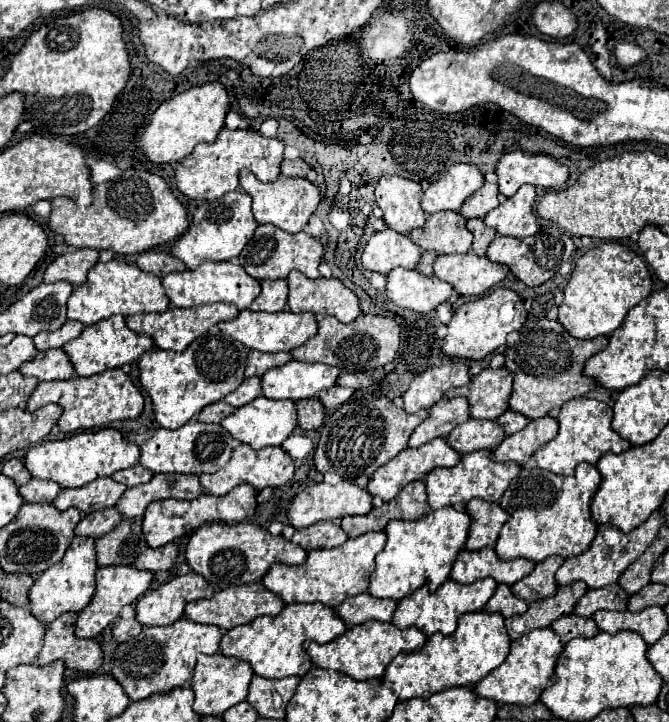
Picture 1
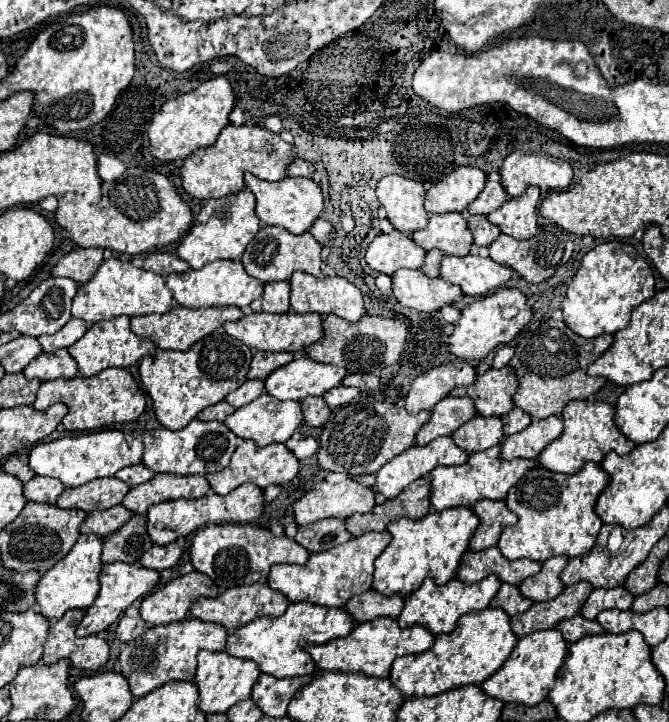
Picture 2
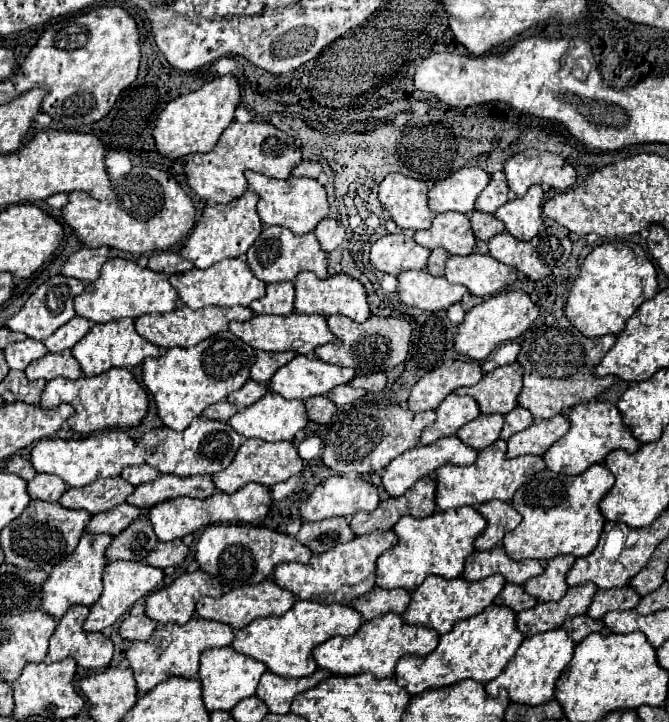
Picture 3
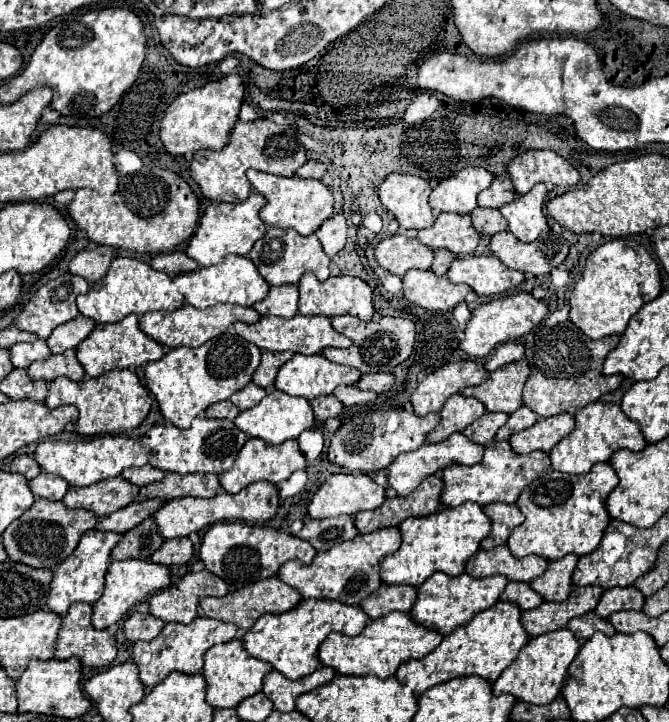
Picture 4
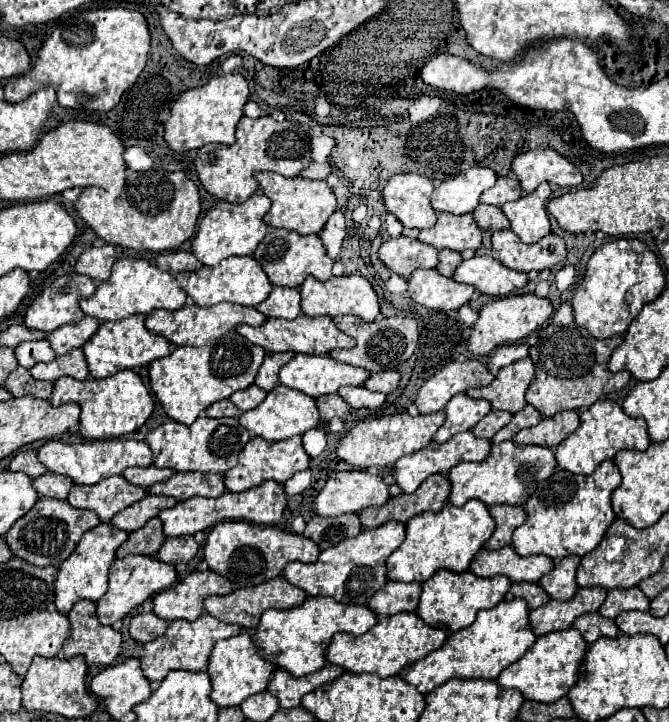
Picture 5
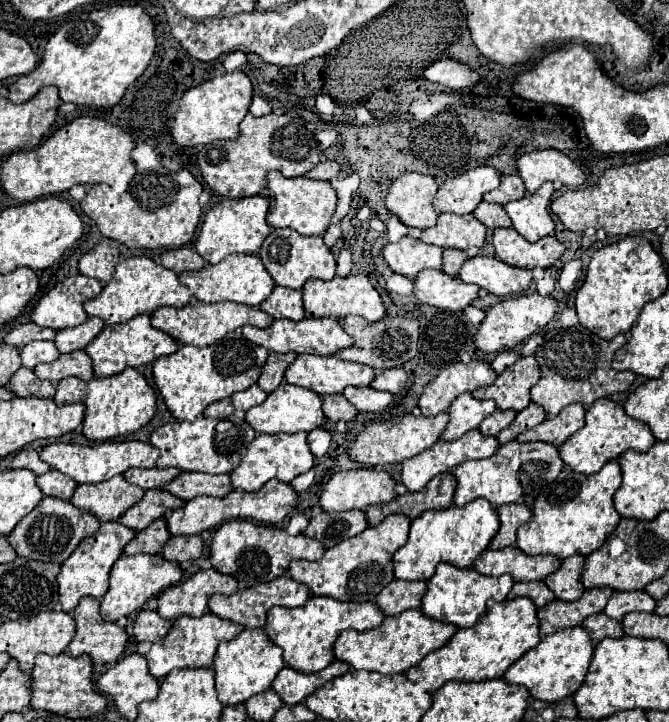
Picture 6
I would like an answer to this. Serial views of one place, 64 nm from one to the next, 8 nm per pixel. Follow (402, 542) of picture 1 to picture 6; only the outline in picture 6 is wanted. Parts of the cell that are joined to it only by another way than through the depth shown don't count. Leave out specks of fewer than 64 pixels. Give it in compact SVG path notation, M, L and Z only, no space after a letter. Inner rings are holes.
M476 498L466 506L450 506L448 510L428 510L412 520L408 542L394 554L394 574L400 580L430 580L440 562L468 568L484 552L500 528L494 506Z

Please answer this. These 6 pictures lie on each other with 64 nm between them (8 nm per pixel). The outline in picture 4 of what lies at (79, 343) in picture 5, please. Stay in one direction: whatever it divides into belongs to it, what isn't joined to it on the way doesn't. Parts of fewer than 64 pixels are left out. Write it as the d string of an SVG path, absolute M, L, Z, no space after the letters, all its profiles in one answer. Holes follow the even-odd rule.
M78 316L76 320L70 320L60 328L56 328L46 342L54 354L60 354L70 348L76 348L82 340L86 340L94 330L94 326L96 326L94 320L88 320L86 316Z

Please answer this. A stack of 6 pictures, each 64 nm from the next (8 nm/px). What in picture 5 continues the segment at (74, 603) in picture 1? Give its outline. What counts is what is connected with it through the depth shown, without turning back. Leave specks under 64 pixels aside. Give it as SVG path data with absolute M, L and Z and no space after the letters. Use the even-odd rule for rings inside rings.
M104 522L82 536L76 550L60 564L60 570L58 570L58 576L56 576L56 582L54 582L54 586L56 586L54 588L54 594L56 594L54 604L62 614L68 614L78 600L88 598L88 600L98 602L104 596L104 592L108 588L110 564L116 560L116 550L126 540L128 540L128 532L124 532L120 528L116 530L116 526L104 524Z

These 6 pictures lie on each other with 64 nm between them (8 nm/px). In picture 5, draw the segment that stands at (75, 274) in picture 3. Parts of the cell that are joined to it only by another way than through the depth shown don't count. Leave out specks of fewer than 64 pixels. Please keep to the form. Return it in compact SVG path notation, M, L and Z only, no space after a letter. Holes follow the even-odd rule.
M104 244L100 248L86 250L76 262L76 272L86 274L92 280L104 282L108 280L114 262L116 262L116 248L112 244Z

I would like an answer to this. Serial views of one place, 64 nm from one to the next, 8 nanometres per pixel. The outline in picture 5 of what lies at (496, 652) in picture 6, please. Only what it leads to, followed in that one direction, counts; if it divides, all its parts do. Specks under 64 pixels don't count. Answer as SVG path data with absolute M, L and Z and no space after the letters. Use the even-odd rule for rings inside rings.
M522 598L502 600L498 606L478 612L472 626L452 632L442 648L430 652L426 658L406 666L400 672L400 676L408 684L416 686L422 694L432 692L436 686L442 686L444 682L448 682L452 678L496 680L504 668L508 668L518 658L522 658L524 652L534 644L536 634L532 632L530 624L528 624L528 616L530 616L530 608L528 608L526 600L522 600Z

